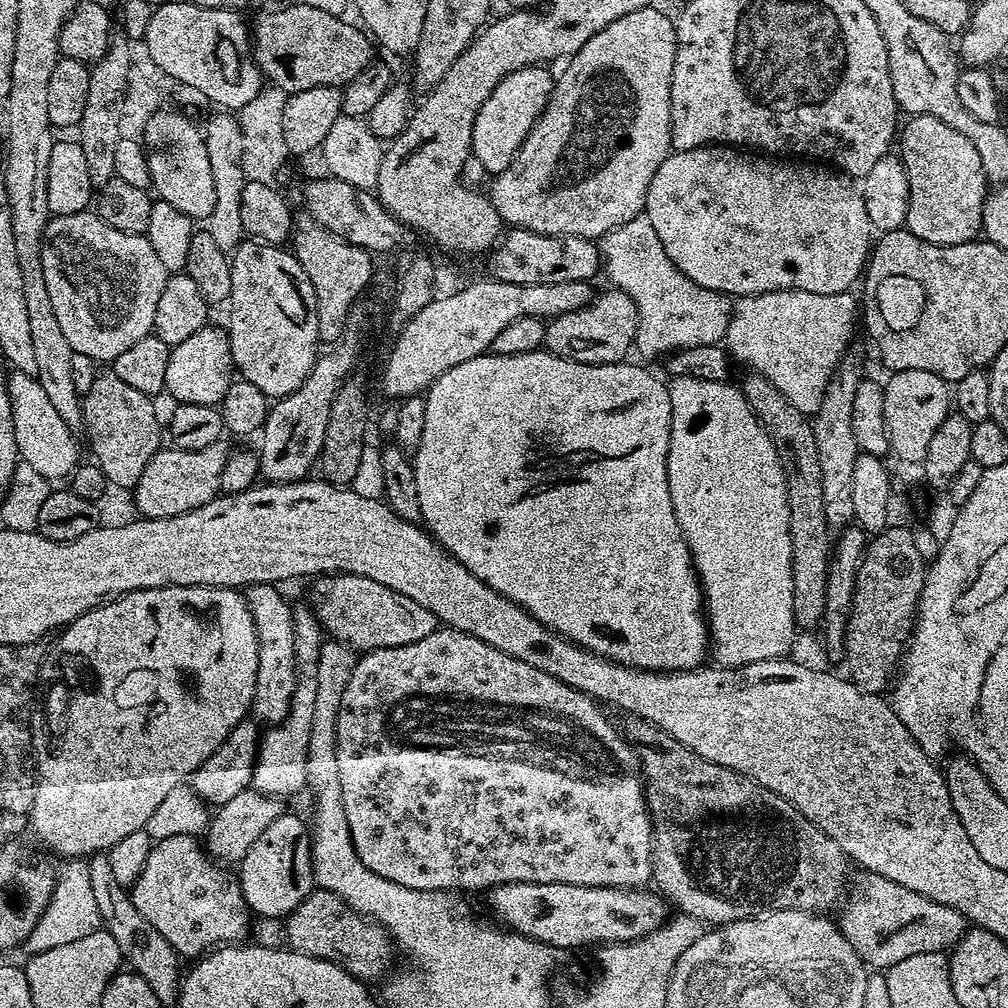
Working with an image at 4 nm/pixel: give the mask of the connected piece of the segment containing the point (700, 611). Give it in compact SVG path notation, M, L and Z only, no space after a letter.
M537 350L526 354L506 354L494 356L485 354L478 358L470 358L470 362L462 362L462 366L454 366L454 370L446 370L432 383L424 396L426 402L426 426L422 426L422 438L420 444L414 450L414 465L418 486L418 502L421 503L421 514L427 531L441 544L447 552L451 552L454 559L462 562L470 574L474 574L486 586L490 586L498 594L510 598L518 606L522 606L538 622L542 622L547 628L553 628L560 636L573 640L575 644L581 644L586 650L590 650L599 656L605 656L616 664L625 664L627 668L639 668L642 672L688 672L692 668L701 667L705 663L704 655L710 652L710 637L708 635L708 622L706 609L702 603L702 589L700 577L696 575L696 568L692 564L692 551L684 541L680 533L678 522L674 518L674 510L670 502L670 490L668 489L668 451L670 450L670 394L668 384L660 381L652 372L639 368L633 362L621 362L618 364L583 364L582 362L570 362L561 356L555 356L547 350Z

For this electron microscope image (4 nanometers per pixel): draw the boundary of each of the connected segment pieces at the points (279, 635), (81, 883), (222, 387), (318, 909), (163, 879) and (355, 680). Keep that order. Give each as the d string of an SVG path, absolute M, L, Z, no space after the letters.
M253 584L247 589L248 609L254 618L258 634L258 670L256 689L252 699L251 715L275 726L288 716L296 685L296 659L294 658L293 605L284 601L281 589L274 584Z
M72 858L65 864L67 865L64 868L62 866L57 873L55 888L46 910L41 914L34 930L23 942L22 950L26 952L25 955L31 956L51 950L56 946L69 944L101 929L102 923L90 883L90 870L87 861L82 858Z
M206 326L190 334L186 342L171 345L170 362L166 362L167 395L173 396L176 404L210 404L219 405L234 379L234 365L230 338L223 327Z
M322 887L313 890L286 917L286 944L293 952L334 962L354 978L365 982L383 981L393 971L394 941L383 926L354 910L345 900L338 898L338 894Z
M162 836L153 843L150 858L146 858L146 866L138 882L132 884L131 898L142 917L166 938L180 958L199 958L221 946L243 941L250 932L250 909L244 901L239 879L227 871L231 872L208 855L205 845L197 837Z
M447 626L437 627L436 631L426 634L426 638L418 642L410 642L406 646L379 648L373 652L363 653L352 668L350 682L346 682L346 694L342 694L342 706L338 710L338 726L336 727L338 779L342 782L342 798L338 808L346 818L346 826L350 826L348 839L351 851L356 852L358 858L362 858L362 866L374 870L374 874L382 874L382 878L390 878L390 882L398 882L398 886L410 886L410 890L426 890L427 892L455 890L460 894L482 891L483 893L485 890L496 888L504 883L569 883L573 886L643 889L652 880L652 817L648 811L640 761L633 745L626 739L625 733L619 727L616 729L615 722L603 710L605 711L585 692L566 686L558 682L558 678L534 666L526 666L526 662L518 662L518 658L510 658L510 654L502 654L502 650L494 650L494 646Z

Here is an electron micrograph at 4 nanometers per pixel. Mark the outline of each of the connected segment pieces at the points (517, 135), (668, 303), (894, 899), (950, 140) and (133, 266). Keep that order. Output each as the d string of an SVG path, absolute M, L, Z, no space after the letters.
M531 64L529 68L522 70L514 70L514 74L506 74L506 78L502 78L502 82L498 82L498 86L494 86L490 98L486 98L486 102L482 102L482 110L478 110L478 118L474 118L471 156L482 162L488 174L506 170L510 166L510 162L514 162L522 142L526 142L534 122L538 122L538 118L550 98L554 83L553 73L548 73L548 70L547 67L538 64Z
M640 213L601 237L601 257L609 278L635 302L638 316L698 316L692 312L693 281L682 274L658 239L648 215Z
M861 871L859 875L851 881L850 895L839 913L838 927L865 965L873 969L887 970L894 962L902 962L902 958L911 958L914 954L947 953L970 927L958 910L914 894L914 890L890 882L882 874Z
M929 116L905 119L898 132L898 155L909 183L909 208L905 225L922 242L954 246L970 242L984 227L984 200L990 191L988 175L982 170L982 158L966 134L958 134L946 122Z
M85 210L78 214L66 214L65 216L52 216L44 231L42 270L46 274L46 291L50 293L54 314L58 314L58 323L62 326L62 334L66 334L66 342L70 342L73 352L86 354L91 360L97 362L103 362L103 360L111 362L118 358L118 354L130 350L130 346L134 346L134 342L142 342L142 338L153 335L154 314L158 314L158 298L162 298L162 290L166 290L166 282L170 274L166 270L166 266L162 266L158 254L154 254L154 246L150 246L147 235L135 236L134 234L126 234L122 230L114 230L114 226L107 224L99 214L92 210Z

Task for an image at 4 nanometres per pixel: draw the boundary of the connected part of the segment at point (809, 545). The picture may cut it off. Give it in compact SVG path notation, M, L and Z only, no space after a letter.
M748 374L742 383L742 391L750 410L758 418L758 422L766 430L770 442L780 459L782 474L786 482L786 502L790 506L790 554L793 556L794 606L793 617L797 629L812 628L821 623L826 610L826 578L828 577L828 562L832 551L833 539L826 522L826 502L822 502L822 469L818 463L818 446L814 446L814 430L812 421L803 416L790 401L784 397L782 390L774 386L764 376Z

